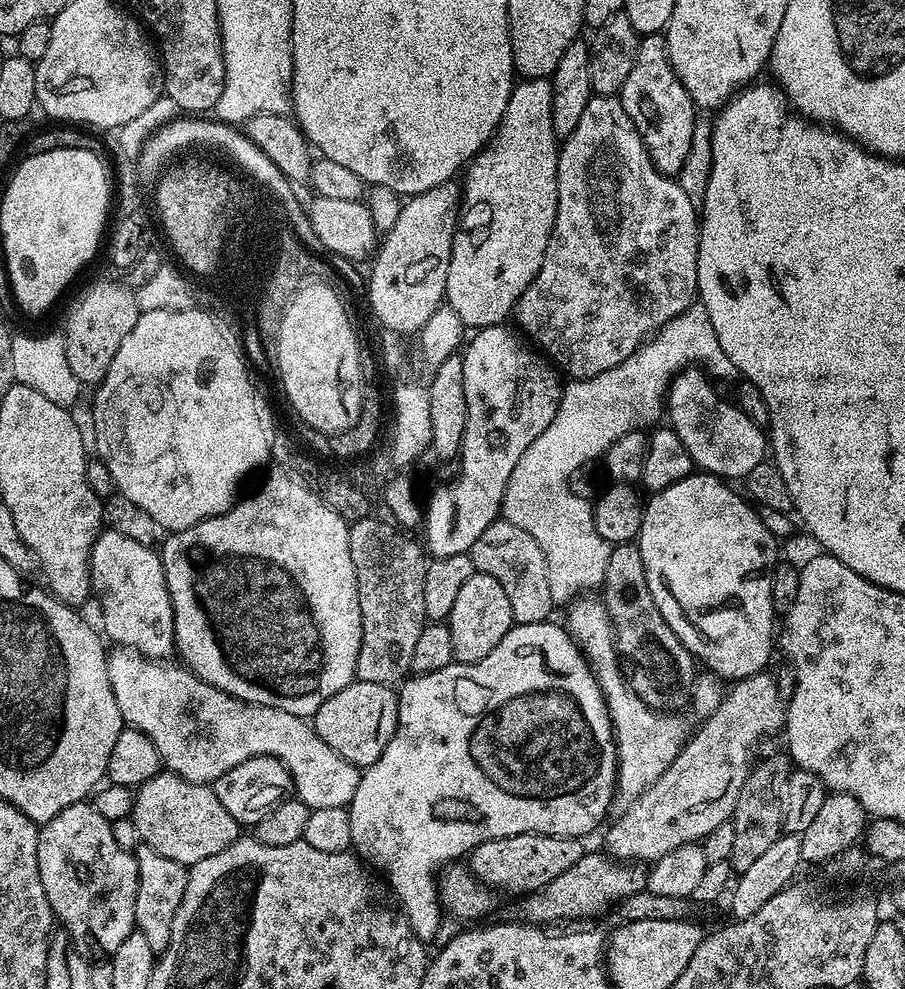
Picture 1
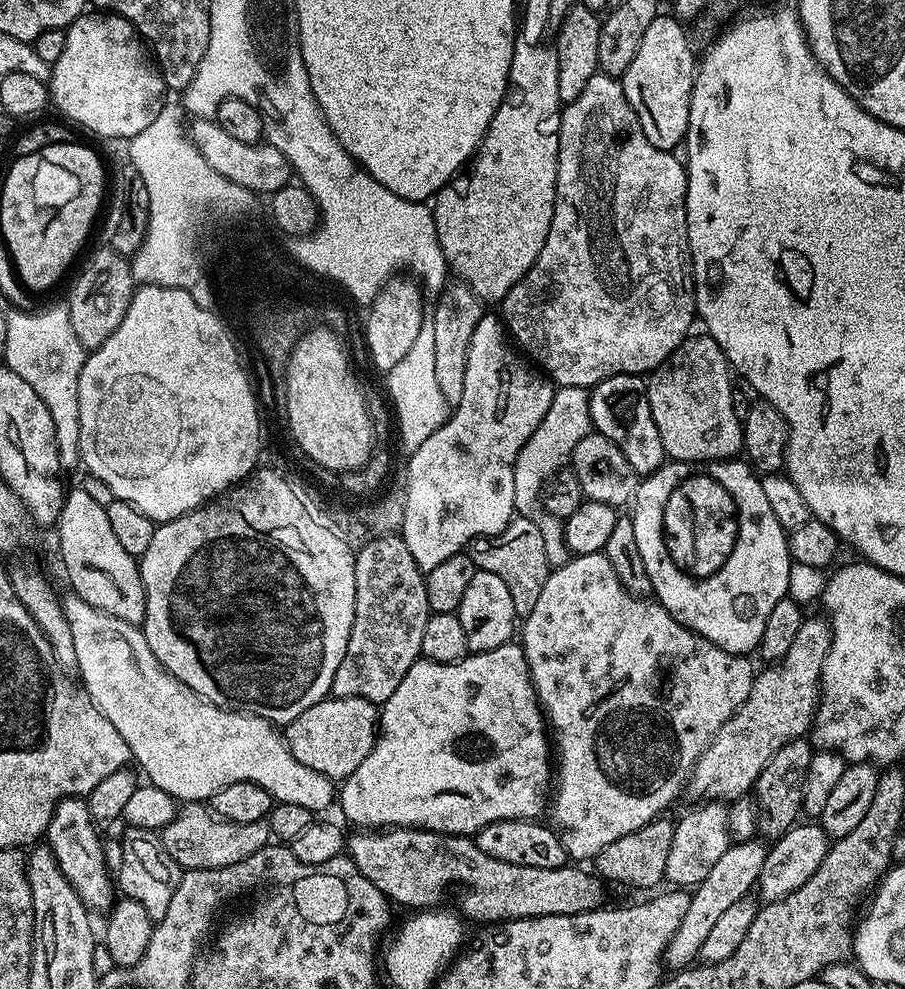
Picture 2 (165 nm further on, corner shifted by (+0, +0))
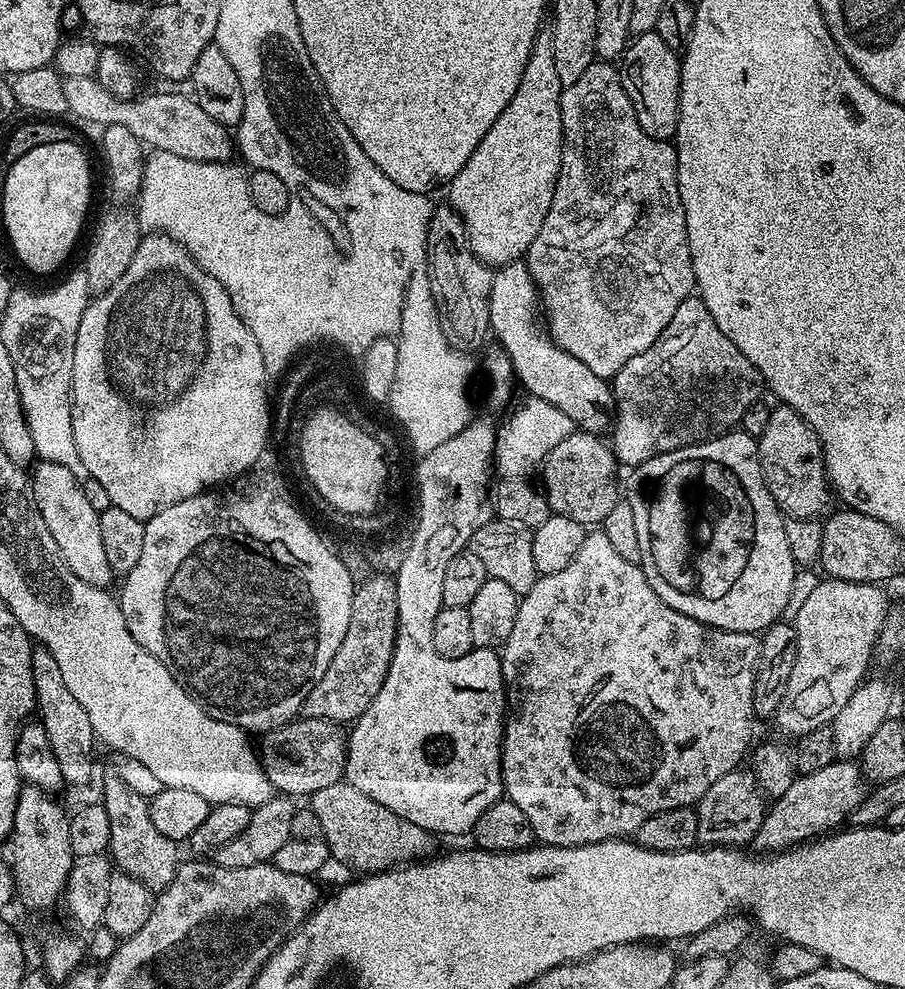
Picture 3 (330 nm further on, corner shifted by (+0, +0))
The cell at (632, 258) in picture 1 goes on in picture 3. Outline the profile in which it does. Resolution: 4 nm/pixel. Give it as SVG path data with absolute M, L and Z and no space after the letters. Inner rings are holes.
M599 58L592 61L591 66L584 71L582 78L574 82L574 86L563 89L560 93L560 113L562 114L562 130L564 131L564 149L560 173L554 186L554 198L550 202L550 210L546 214L546 222L542 222L542 230L538 230L538 238L530 246L526 257L528 273L536 283L540 293L542 316L546 321L547 335L566 354L572 354L582 362L582 366L594 370L594 374L611 378L634 358L634 354L642 354L670 326L670 318L678 311L678 306L687 296L693 295L696 279L690 254L690 242L686 234L686 214L682 206L682 198L678 190L678 170L676 169L676 149L667 140L650 138L642 126L638 126L638 114L634 114L634 106L630 106L630 98L622 86L619 67L615 63Z

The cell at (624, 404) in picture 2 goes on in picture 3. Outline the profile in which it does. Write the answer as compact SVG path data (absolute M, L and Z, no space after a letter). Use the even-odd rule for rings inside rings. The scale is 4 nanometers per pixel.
M527 263L503 265L493 275L490 290L490 328L494 336L500 339L497 340L499 347L509 355L519 387L521 384L528 396L537 396L542 398L542 402L550 402L550 406L558 406L558 410L562 410L562 414L566 414L566 418L570 418L573 425L581 432L604 434L609 431L616 410L609 381L605 377L594 374L594 370L582 366L578 358L574 358L572 354L566 354L566 350L559 348L551 336L546 334L542 327L540 293L536 290L532 275L528 273Z

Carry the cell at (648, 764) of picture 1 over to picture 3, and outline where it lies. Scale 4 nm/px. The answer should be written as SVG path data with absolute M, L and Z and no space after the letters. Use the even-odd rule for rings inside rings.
M589 531L584 537L582 547L578 549L578 554L574 554L573 560L564 569L558 570L554 574L540 576L534 582L532 589L525 596L520 597L518 618L514 618L514 630L510 630L510 638L504 643L503 649L499 653L506 697L504 742L502 744L502 754L500 755L500 773L504 782L504 796L510 802L514 802L514 806L518 806L518 810L522 810L522 814L526 814L526 819L530 822L530 830L534 830L536 840L541 845L553 848L569 848L570 846L586 846L587 844L606 842L607 840L622 840L635 834L638 826L642 826L642 822L646 822L646 818L654 818L654 814L662 814L666 810L686 808L699 804L702 794L706 794L706 790L710 790L710 786L714 786L714 782L718 782L718 778L722 778L722 774L730 774L741 767L740 759L743 756L745 759L753 747L752 724L754 725L754 717L752 715L752 695L754 694L756 663L758 662L759 653L759 635L751 632L727 632L721 628L709 628L708 625L698 622L670 606L666 606L666 602L662 602L662 598L658 598L658 594L654 594L644 569L639 564L622 558L622 554L618 554L618 550L614 550L614 545L610 543L610 538L606 538L604 531Z

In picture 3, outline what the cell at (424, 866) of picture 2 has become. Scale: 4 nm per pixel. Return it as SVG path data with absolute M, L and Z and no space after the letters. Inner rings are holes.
M346 780L316 791L310 797L308 806L314 810L318 822L322 825L321 839L327 844L331 859L356 872L354 874L376 875L379 872L388 872L391 868L398 868L413 862L423 862L437 851L437 837L433 833L425 828L414 826L414 822L406 822L406 818L394 814L394 810L386 810L386 806L379 806L378 802L367 797L362 790L358 790Z

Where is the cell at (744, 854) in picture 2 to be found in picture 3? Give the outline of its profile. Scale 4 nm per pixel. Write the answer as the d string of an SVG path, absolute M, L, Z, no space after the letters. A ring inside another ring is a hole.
M837 758L830 766L822 766L822 770L797 775L790 790L786 790L782 798L771 801L751 847L757 848L755 851L760 854L775 854L798 844L807 844L839 829L851 817L853 810L864 803L865 795L864 773L859 763L850 760Z

